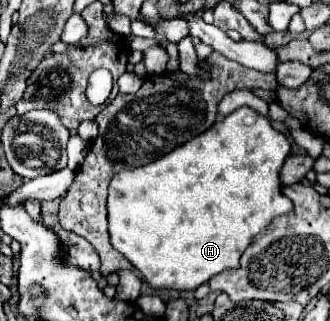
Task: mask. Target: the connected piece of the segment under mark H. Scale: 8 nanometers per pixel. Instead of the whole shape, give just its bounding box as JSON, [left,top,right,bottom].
[108,106,294,290]

